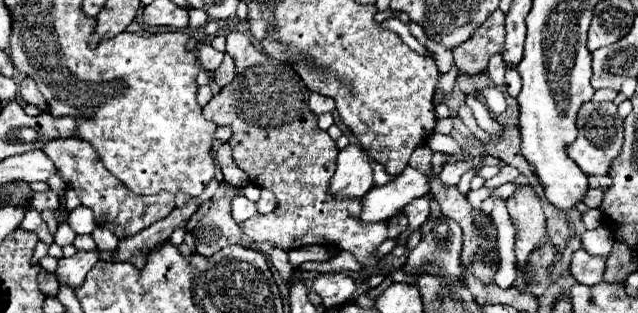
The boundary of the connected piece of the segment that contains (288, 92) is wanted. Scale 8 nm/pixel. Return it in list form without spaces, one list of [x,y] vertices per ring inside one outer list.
[[[244,33],[226,35],[226,53],[236,63],[236,77],[228,87],[210,99],[210,103],[204,107],[204,117],[216,125],[228,125],[232,129],[234,135],[228,143],[234,153],[234,163],[248,175],[250,183],[270,189],[278,199],[276,211],[270,215],[254,215],[242,223],[244,233],[256,243],[270,241],[284,251],[304,245],[334,245],[350,251],[358,261],[364,263],[364,269],[374,269],[380,261],[374,257],[374,251],[382,241],[386,241],[386,223],[360,223],[360,201],[336,201],[332,195],[328,195],[328,183],[336,171],[338,149],[336,141],[332,141],[326,131],[318,129],[316,115],[308,107],[310,91],[304,87],[304,81],[286,63],[278,63],[276,59],[254,49],[252,41]]]

